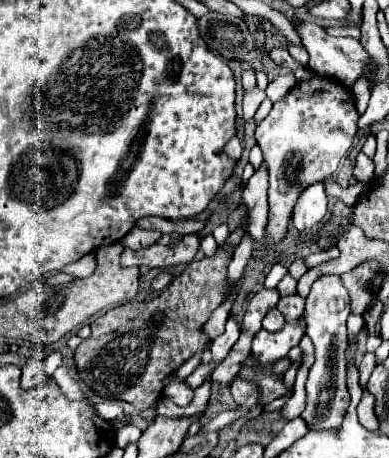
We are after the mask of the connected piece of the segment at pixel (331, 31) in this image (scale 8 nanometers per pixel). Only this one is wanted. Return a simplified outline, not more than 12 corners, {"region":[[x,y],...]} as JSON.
{"region":[[325,27],[335,37],[352,37],[360,40],[356,27]]}

